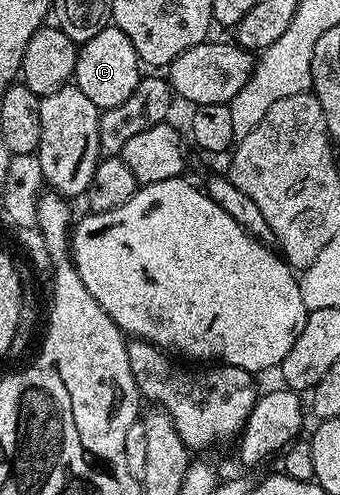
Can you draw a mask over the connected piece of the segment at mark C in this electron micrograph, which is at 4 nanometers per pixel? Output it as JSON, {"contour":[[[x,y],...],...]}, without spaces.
{"contour":[[[113,24],[106,26],[101,32],[97,32],[97,36],[93,36],[93,40],[82,43],[78,51],[73,85],[81,88],[81,92],[85,92],[89,100],[93,100],[98,110],[102,112],[109,108],[117,108],[117,104],[122,104],[129,100],[129,96],[133,96],[133,92],[139,86],[141,63],[125,32],[121,32]]]}

